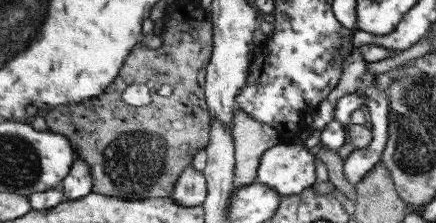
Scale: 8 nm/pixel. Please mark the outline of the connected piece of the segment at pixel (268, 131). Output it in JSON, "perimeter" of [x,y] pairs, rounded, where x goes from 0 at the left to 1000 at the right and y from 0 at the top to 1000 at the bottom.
{"perimeter":[[[546,480],[534,489],[530,610],[539,659],[537,861],[546,839],[587,812],[601,695],[619,659],[642,646],[644,628],[631,574],[585,538]]]}

